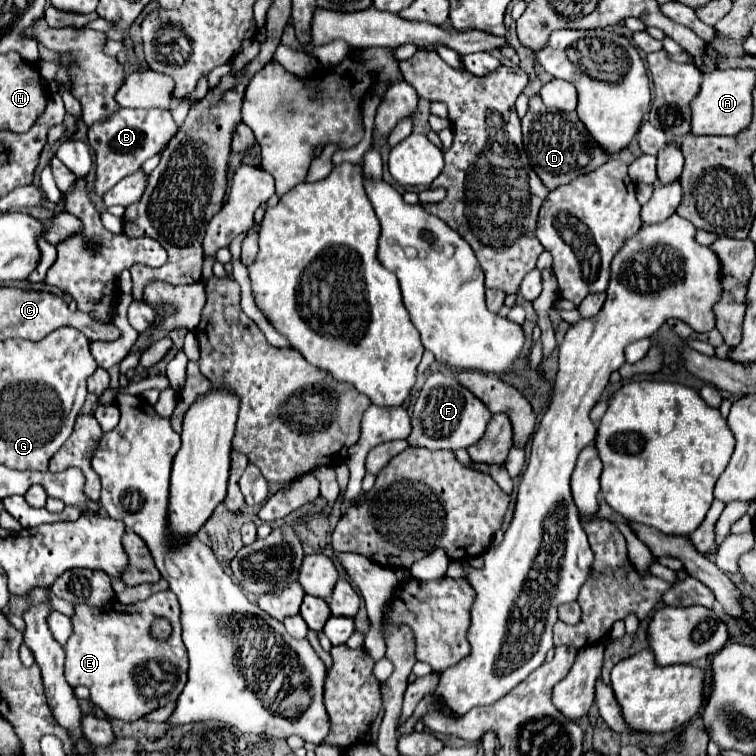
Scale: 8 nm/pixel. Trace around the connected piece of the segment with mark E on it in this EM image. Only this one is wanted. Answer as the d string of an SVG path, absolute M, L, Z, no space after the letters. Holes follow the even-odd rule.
M158 592L150 598L124 606L118 600L108 600L106 606L86 606L76 604L72 614L72 636L66 644L66 680L70 686L86 686L90 690L90 698L96 706L100 706L110 718L134 722L140 720L144 714L166 706L168 702L174 702L178 694L186 686L188 676L188 654L186 646L182 642L182 630L180 630L180 608L174 592ZM164 616L172 622L174 632L166 642L154 640L148 636L148 628L154 622L154 618Z

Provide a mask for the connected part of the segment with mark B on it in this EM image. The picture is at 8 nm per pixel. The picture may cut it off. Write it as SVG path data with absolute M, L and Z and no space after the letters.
M122 108L116 114L112 114L108 120L92 126L92 130L88 130L88 142L94 148L94 162L96 162L96 176L92 184L94 194L102 196L108 192L108 188L116 186L120 178L134 174L144 160L162 152L176 132L178 126L172 120L170 110L162 110L162 108L152 108L152 110Z

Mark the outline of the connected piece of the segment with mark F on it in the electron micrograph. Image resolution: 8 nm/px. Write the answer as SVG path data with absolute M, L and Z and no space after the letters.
M434 372L424 382L418 400L412 410L412 432L406 438L410 446L420 446L428 450L456 450L456 448L468 448L474 442L478 442L486 430L486 424L490 420L490 410L480 402L472 392L464 386L460 386L458 378L452 374Z

